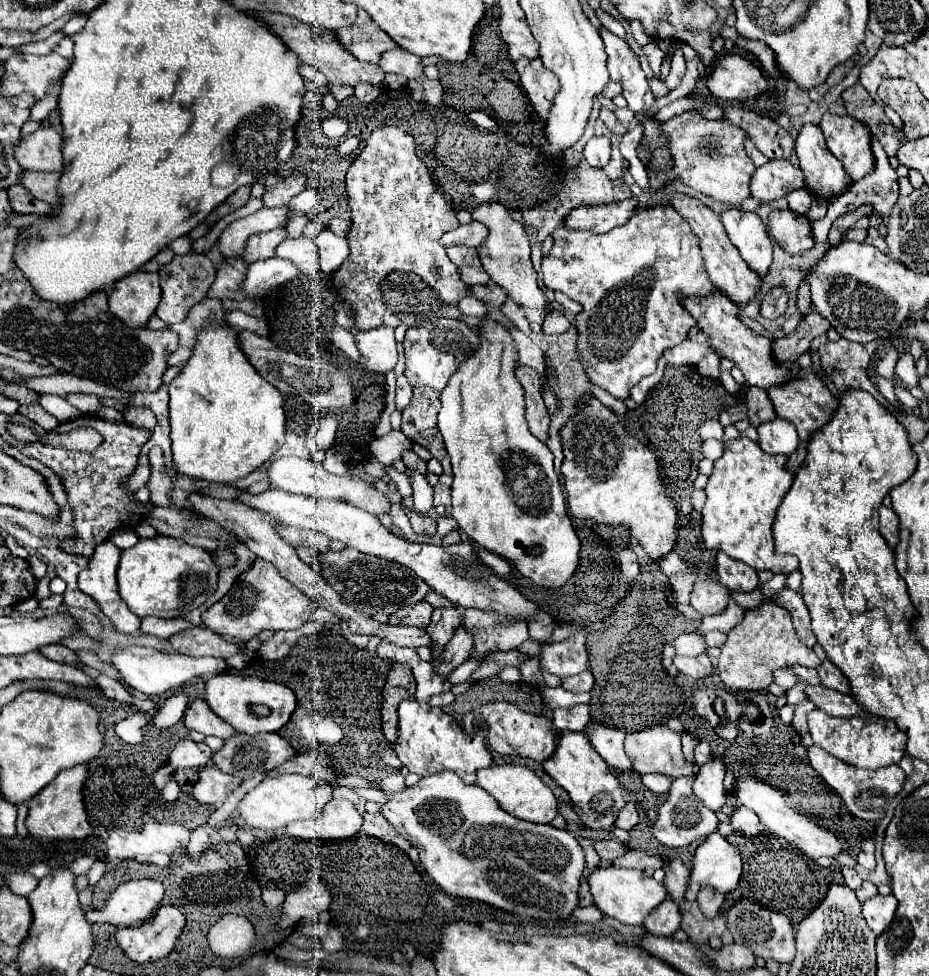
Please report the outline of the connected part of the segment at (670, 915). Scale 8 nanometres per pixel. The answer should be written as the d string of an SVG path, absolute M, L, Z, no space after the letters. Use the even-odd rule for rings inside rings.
M667 898L663 900L643 922L643 926L647 928L647 932L655 934L655 936L673 936L675 930L681 924L681 914L679 914L679 906Z

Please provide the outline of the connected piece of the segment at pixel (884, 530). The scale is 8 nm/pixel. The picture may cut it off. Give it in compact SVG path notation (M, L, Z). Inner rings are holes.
M881 506L879 508L879 516L881 516L881 520L879 520L879 532L885 538L885 542L891 548L895 548L897 546L897 514L891 508Z

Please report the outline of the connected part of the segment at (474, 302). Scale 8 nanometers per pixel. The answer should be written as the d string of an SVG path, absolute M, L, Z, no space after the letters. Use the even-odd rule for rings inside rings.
M465 296L459 300L457 308L465 314L465 316L475 316L475 318L481 318L481 316L487 316L487 310L485 310L485 304L481 304L481 300L473 298L473 296Z

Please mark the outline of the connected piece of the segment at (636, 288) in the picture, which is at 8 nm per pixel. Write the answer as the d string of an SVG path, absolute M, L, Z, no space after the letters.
M669 206L641 210L629 224L617 226L607 234L593 234L589 230L567 228L565 218L553 230L553 248L543 258L543 284L547 290L559 290L571 300L579 302L583 310L575 318L577 350L585 374L597 386L623 400L629 390L645 376L655 372L657 360L663 350L677 346L687 338L695 318L681 306L683 298L701 298L717 292L709 280L699 248L699 238L691 232L689 224Z

